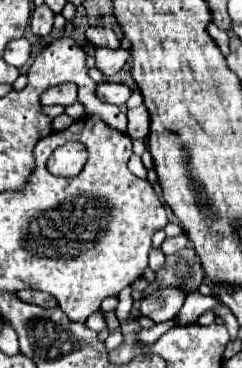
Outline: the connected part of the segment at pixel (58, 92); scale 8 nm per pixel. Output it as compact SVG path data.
M62 83L52 89L48 89L42 95L42 105L62 105L68 107L76 101L76 85L74 83Z

